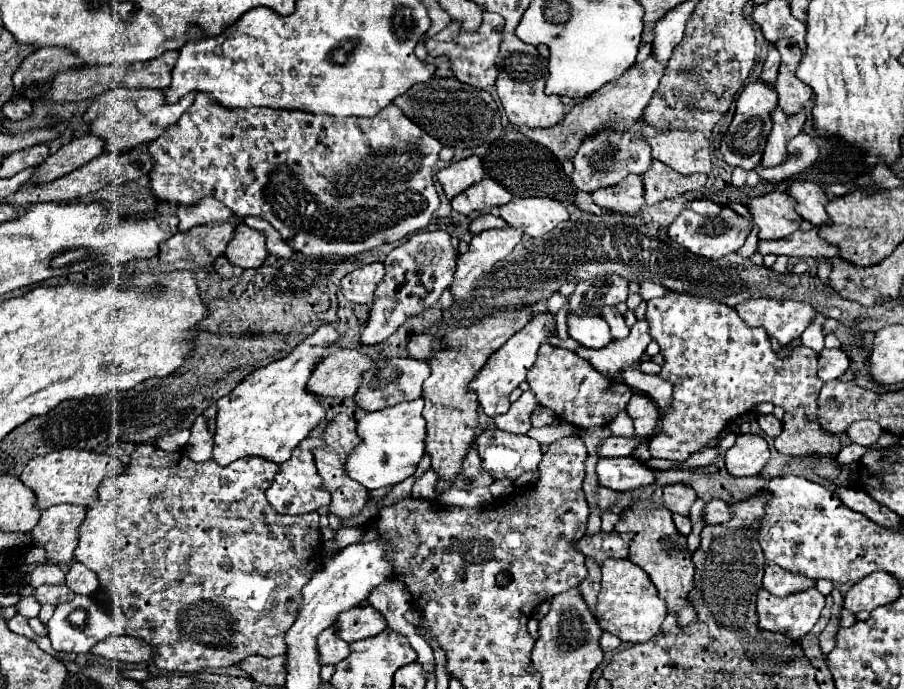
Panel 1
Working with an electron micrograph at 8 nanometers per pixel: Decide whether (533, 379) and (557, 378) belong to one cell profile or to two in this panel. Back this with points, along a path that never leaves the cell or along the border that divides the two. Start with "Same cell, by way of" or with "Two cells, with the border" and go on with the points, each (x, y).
Same cell, by way of (543, 373)

